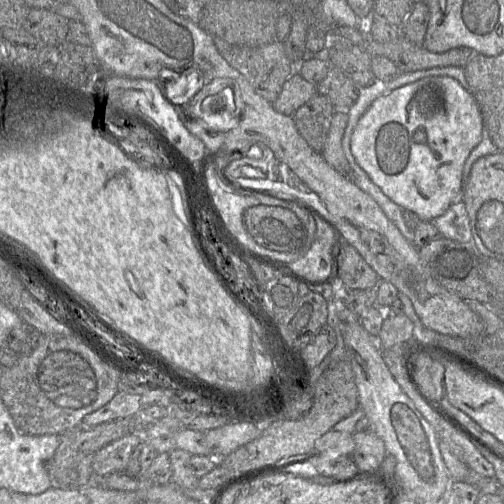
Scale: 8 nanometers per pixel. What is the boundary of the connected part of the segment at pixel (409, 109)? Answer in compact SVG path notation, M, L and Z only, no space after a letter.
M427 77L402 86L376 99L360 118L354 129L351 137L351 152L357 164L394 203L402 209L416 213L421 221L432 221L434 218L442 215L453 202L461 199L464 164L470 153L482 140L483 126L484 123L479 105L469 90L464 89L457 80L450 77Z

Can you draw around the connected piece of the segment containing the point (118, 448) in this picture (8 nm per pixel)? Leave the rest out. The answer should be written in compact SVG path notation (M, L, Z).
M128 434L105 445L94 454L93 473L96 476L103 476L126 470L132 452L141 441L141 434Z

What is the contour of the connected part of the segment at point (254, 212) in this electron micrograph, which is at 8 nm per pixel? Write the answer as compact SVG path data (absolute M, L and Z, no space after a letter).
M255 205L244 211L243 222L250 236L266 249L292 254L305 254L311 246L307 245L305 226L289 209L277 206Z

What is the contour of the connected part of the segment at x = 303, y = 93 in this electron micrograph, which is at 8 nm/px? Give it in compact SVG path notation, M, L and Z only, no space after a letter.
M295 71L286 80L279 96L272 105L278 113L292 116L316 94L317 85L306 81L298 72Z

